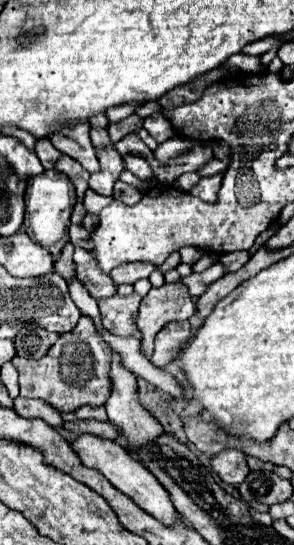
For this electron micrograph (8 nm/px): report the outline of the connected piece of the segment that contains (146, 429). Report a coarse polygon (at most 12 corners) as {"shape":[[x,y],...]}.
{"shape":[[112,358],[108,420],[136,456],[164,434],[136,396],[136,376]]}

